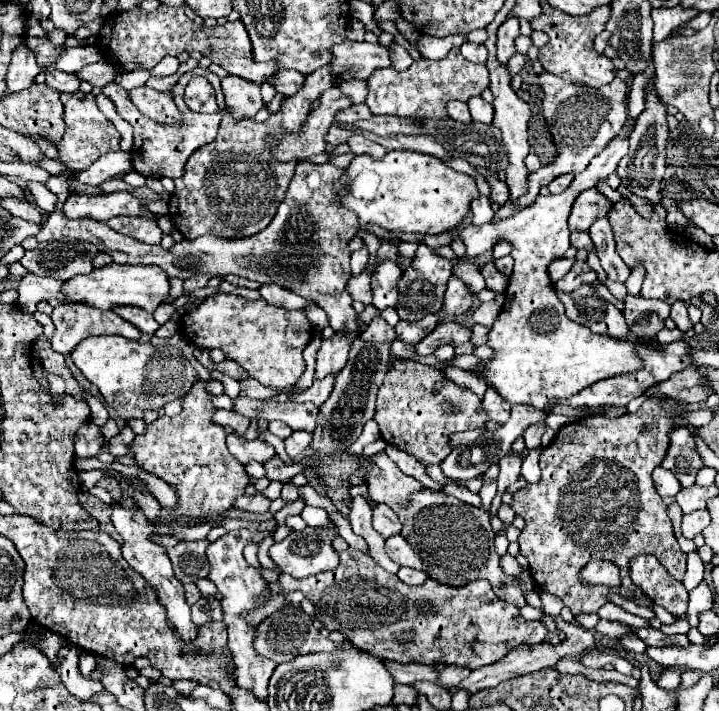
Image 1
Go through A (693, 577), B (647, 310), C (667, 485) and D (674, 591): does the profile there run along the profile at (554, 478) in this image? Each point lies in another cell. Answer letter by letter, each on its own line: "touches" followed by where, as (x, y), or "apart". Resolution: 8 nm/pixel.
A: touches (685, 568)
B: apart
C: touches (654, 484)
D: touches (660, 563)

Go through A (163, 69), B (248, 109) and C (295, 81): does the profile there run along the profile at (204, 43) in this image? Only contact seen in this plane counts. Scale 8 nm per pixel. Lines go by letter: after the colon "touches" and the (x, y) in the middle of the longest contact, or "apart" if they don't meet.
A: touches (162, 58)
B: touches (244, 78)
C: touches (270, 78)

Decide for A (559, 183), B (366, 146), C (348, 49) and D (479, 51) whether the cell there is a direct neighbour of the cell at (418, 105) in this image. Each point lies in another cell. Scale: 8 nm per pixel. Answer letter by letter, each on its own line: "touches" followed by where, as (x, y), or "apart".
A: apart
B: apart
C: touches (377, 69)
D: touches (469, 59)

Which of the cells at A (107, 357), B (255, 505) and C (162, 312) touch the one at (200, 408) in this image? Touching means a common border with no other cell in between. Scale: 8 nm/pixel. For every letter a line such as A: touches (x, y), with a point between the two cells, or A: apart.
A: touches (190, 388)
B: touches (237, 498)
C: apart

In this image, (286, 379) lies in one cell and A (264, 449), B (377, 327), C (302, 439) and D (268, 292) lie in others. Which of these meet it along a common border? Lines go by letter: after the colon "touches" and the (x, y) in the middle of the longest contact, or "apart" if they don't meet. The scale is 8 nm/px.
A: apart
B: apart
C: apart
D: touches (280, 307)

